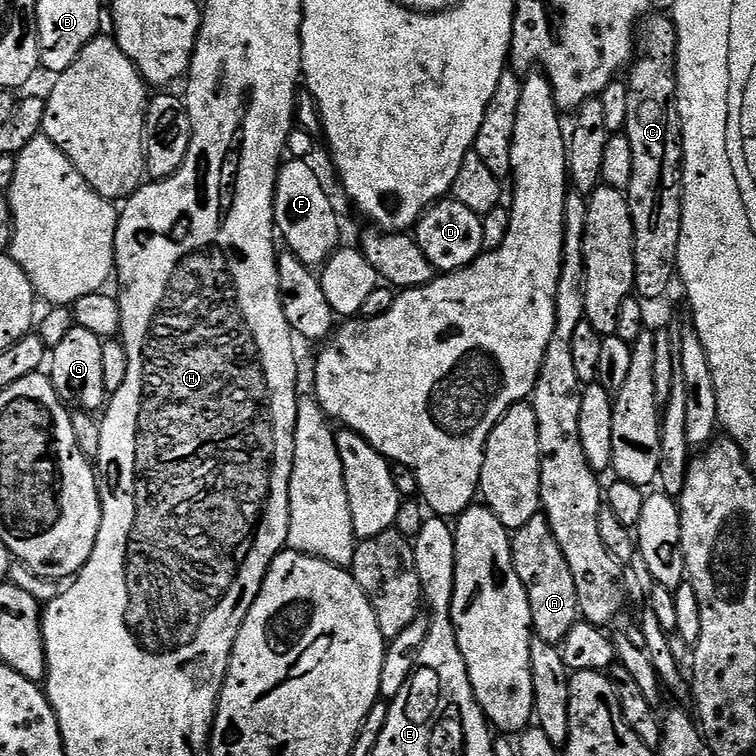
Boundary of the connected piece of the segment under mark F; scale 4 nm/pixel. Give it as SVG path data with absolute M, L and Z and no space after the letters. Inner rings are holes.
M285 159L276 179L274 198L276 231L286 242L285 247L302 263L311 268L320 268L336 252L339 242L340 216L320 181L320 176L304 160Z

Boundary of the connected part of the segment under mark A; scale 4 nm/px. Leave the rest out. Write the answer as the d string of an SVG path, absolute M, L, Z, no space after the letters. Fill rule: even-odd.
M537 514L526 522L526 526L515 529L512 536L512 557L514 570L522 578L526 598L530 602L532 631L547 644L563 645L564 640L581 623L582 617L578 606L578 586L574 586L574 574L570 574L570 562L558 546L558 538L548 524L548 517Z

